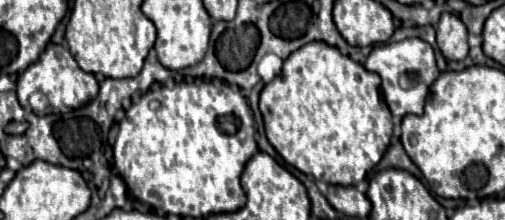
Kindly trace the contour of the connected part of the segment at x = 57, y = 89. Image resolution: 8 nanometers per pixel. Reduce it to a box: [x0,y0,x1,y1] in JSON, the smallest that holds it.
[17,43,99,115]

